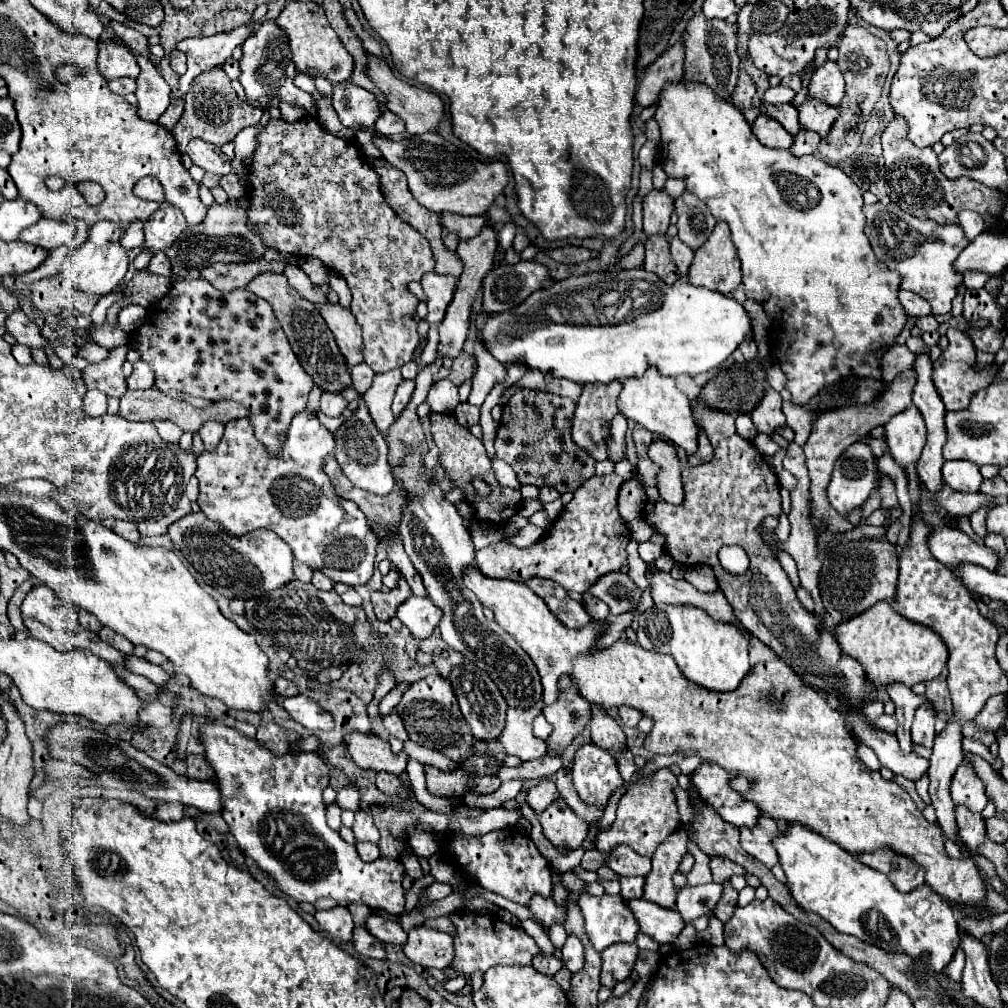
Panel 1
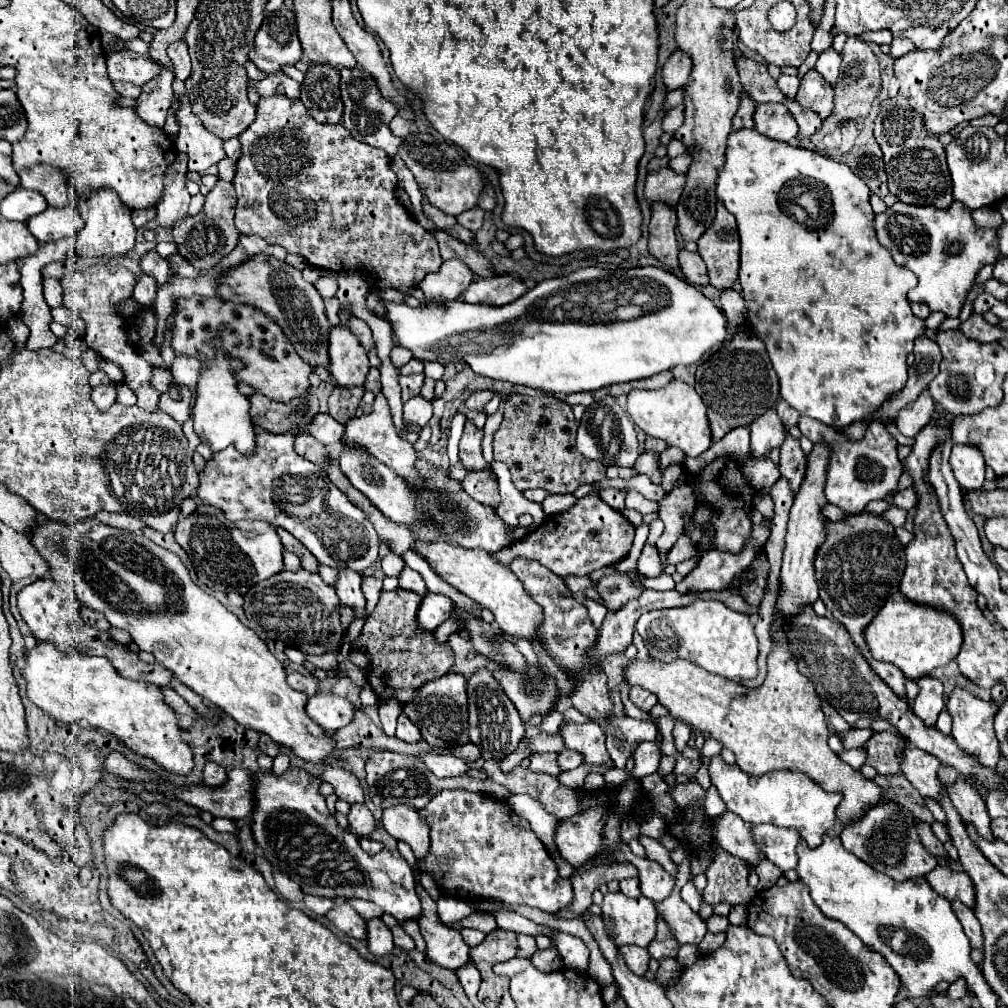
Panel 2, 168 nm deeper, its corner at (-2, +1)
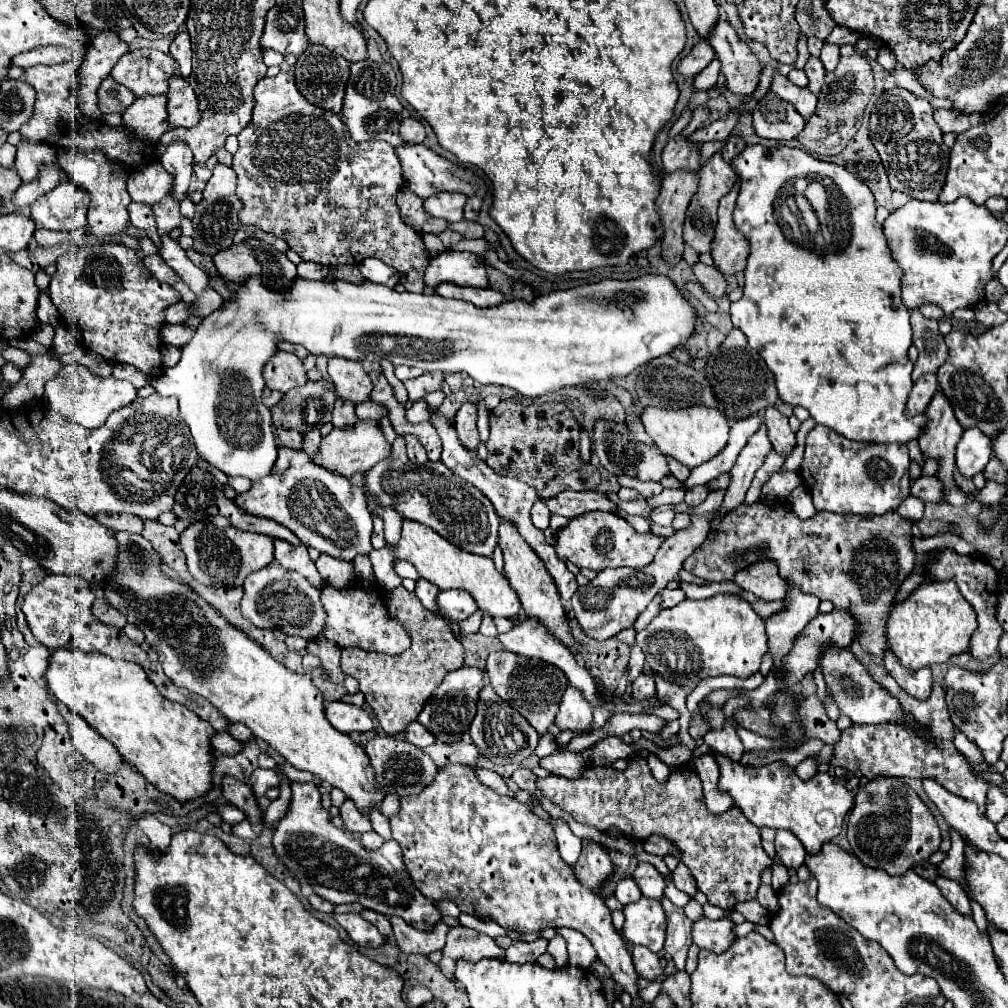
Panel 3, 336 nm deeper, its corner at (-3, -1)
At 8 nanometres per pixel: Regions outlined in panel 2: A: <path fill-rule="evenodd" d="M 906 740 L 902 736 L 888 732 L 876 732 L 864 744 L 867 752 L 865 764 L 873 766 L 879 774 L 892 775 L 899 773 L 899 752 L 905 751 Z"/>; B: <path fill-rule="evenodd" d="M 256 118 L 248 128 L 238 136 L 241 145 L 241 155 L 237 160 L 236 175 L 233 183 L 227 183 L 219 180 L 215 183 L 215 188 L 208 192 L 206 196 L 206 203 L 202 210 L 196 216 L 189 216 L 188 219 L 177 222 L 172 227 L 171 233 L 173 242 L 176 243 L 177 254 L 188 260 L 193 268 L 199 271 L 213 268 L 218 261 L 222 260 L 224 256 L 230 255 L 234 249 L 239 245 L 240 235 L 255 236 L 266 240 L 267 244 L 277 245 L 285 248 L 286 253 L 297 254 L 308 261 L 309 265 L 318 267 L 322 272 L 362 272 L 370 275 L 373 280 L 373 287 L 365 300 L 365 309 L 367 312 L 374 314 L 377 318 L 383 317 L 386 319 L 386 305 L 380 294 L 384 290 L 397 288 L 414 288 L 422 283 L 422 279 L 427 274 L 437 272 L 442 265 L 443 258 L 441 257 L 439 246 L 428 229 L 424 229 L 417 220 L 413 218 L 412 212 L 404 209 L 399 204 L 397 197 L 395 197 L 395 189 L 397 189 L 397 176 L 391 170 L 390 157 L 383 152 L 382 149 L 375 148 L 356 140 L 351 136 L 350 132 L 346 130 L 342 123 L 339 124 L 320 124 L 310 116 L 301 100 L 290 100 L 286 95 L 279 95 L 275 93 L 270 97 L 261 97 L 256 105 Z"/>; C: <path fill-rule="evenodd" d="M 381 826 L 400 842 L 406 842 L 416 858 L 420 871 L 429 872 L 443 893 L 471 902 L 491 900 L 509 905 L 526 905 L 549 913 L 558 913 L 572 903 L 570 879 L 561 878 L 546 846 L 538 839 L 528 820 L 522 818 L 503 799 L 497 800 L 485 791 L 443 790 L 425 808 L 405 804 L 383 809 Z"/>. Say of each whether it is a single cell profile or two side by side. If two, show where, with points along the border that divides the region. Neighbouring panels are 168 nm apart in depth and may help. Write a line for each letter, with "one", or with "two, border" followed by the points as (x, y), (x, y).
A: one
B: two, border (233, 183), (236, 197), (234, 225), (241, 234)
C: two, border (420, 809), (419, 812), (429, 828), (430, 841), (419, 867)

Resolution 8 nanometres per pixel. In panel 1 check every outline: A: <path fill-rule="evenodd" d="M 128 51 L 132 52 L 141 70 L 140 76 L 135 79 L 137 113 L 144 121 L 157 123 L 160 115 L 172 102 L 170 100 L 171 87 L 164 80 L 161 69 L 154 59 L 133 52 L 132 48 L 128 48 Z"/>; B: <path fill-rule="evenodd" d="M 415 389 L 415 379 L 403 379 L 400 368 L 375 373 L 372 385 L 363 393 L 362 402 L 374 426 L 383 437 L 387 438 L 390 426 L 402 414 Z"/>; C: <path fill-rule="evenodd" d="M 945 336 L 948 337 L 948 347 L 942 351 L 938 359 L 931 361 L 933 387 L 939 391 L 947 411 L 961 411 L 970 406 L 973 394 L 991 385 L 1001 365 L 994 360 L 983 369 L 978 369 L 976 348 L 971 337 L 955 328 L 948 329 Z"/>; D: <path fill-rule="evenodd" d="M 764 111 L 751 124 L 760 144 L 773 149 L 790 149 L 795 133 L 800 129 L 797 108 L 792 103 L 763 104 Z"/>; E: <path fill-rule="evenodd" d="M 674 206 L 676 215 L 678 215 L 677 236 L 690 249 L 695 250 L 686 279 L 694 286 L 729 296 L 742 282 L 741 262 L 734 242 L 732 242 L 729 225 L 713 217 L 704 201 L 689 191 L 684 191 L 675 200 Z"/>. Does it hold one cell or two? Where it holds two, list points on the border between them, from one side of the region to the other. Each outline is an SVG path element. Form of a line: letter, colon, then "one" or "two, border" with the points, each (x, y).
A: one
B: two, border (403, 379), (395, 388), (390, 406), (396, 417)
C: one
D: two, border (764, 112), (775, 118), (793, 136)
E: two, border (717, 220), (707, 239), (694, 249)

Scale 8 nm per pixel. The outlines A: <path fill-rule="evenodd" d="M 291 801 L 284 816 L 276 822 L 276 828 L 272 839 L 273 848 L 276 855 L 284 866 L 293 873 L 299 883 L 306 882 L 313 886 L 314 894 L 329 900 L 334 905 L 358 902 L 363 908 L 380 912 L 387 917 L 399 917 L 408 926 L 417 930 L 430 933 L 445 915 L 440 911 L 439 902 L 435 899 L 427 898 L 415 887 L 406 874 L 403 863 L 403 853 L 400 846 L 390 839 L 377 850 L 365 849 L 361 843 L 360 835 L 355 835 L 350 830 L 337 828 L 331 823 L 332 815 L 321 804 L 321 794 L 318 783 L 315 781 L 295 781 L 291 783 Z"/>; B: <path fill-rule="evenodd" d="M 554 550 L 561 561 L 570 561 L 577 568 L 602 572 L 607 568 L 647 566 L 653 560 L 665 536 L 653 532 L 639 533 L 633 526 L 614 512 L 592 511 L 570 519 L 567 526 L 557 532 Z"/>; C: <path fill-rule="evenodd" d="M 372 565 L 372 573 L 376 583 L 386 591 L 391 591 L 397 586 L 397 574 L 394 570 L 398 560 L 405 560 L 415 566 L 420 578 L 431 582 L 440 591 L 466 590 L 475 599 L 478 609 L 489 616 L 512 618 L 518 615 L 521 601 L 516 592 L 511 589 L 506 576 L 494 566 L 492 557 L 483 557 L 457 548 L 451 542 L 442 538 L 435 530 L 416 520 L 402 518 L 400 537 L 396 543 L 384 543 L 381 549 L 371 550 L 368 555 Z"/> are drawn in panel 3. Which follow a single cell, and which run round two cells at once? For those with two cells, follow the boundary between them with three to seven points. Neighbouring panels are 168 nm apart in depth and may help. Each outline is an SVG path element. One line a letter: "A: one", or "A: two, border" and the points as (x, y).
A: one
B: one
C: one

